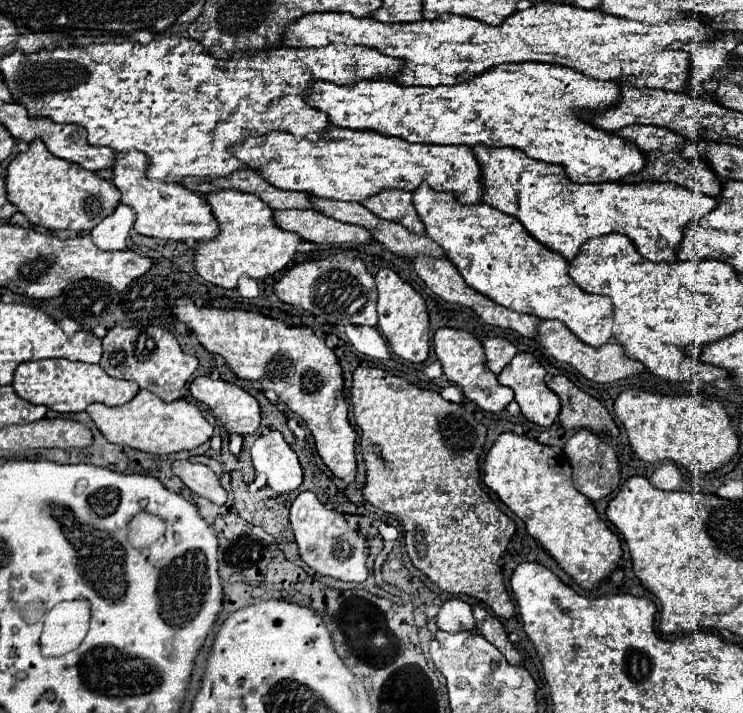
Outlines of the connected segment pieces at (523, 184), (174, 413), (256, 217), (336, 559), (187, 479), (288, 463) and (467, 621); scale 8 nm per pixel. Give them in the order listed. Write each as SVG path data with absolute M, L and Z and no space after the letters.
M474 146L476 158L482 166L484 178L484 202L492 208L498 208L504 214L518 218L524 228L544 246L562 254L568 262L578 256L582 244L590 238L604 236L604 234L624 234L628 236L638 252L652 260L652 262L676 262L678 260L678 246L684 236L684 230L698 218L712 212L718 202L712 196L702 192L686 190L672 182L638 182L638 184L576 184L566 176L564 166L560 164L546 164L534 158L528 158L518 148L488 148L488 146Z
M140 390L130 402L122 406L110 408L104 404L90 404L86 412L108 442L152 454L174 454L180 450L192 450L210 440L214 434L212 424L204 418L196 404L184 398L178 398L176 402L162 402L156 394L148 390Z
M220 190L206 196L218 224L220 232L210 242L200 242L196 248L194 268L210 284L222 288L236 288L240 276L250 276L254 280L266 278L282 268L294 258L298 246L304 242L296 232L282 230L274 222L274 210L260 200L256 194L244 194L238 190Z
M300 492L290 506L290 524L300 548L302 560L314 568L318 574L332 576L344 582L364 582L368 578L366 558L368 548L362 536L346 524L346 516L328 510L312 492Z
M174 460L172 472L190 488L196 496L202 496L214 504L226 502L226 490L220 486L218 476L204 464L194 464L190 460Z
M270 430L254 442L252 464L256 472L266 474L268 486L276 492L292 492L302 484L302 466L298 456L278 430Z
M450 598L450 600L442 602L442 606L436 614L436 624L440 630L446 630L446 632L472 630L474 616L472 616L470 604L462 602L460 598Z

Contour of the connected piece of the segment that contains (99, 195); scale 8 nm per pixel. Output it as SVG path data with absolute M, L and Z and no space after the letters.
M40 138L32 140L28 150L20 152L10 162L6 192L8 200L30 220L30 224L50 230L92 230L120 204L120 192L112 182L80 168L80 164L52 156Z

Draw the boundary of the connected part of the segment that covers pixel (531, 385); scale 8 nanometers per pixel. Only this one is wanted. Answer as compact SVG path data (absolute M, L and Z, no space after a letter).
M518 352L510 364L504 366L504 370L498 376L498 382L504 386L510 386L516 394L516 402L520 404L520 412L538 426L550 426L558 412L560 412L560 398L546 386L544 382L546 370L540 366L540 362L530 352Z

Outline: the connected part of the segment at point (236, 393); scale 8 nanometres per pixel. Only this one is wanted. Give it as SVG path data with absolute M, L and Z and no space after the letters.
M198 376L190 384L190 394L206 404L228 432L246 436L254 434L260 426L258 400L236 384Z

